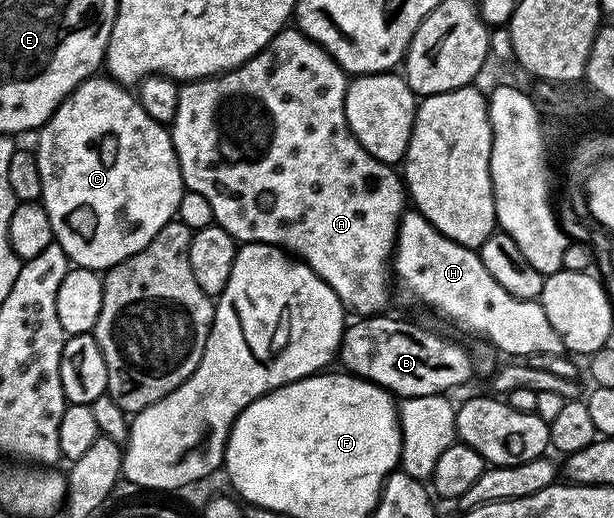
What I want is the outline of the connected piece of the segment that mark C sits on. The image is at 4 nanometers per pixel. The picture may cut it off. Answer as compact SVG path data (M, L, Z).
M110 77L99 78L86 79L61 101L53 117L39 128L39 144L34 144L33 150L37 169L41 169L41 202L49 213L54 242L65 249L74 266L103 273L145 249L166 223L176 218L185 188L170 130L153 121L124 84Z

